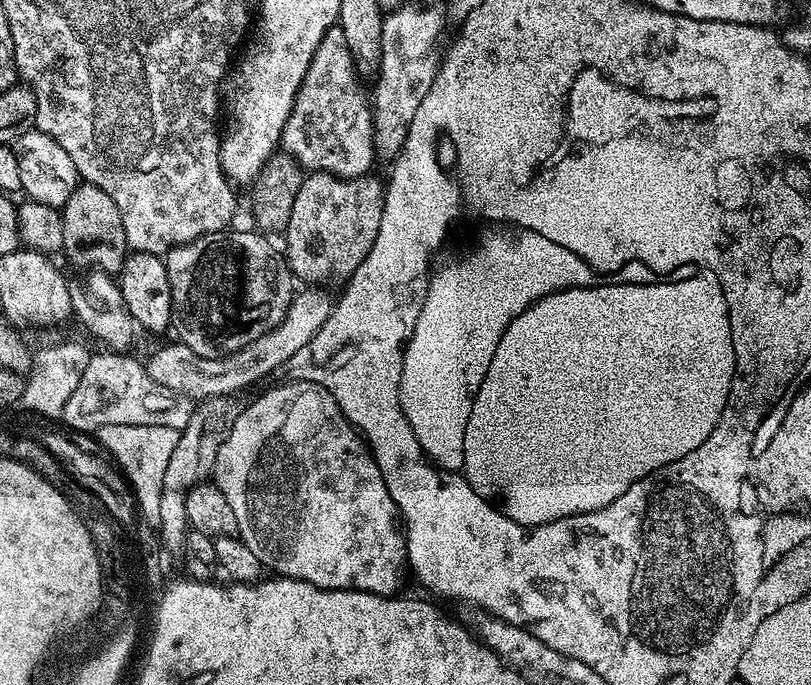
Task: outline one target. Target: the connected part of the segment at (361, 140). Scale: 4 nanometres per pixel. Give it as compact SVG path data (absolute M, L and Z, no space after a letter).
M338 26L326 30L306 70L306 78L302 78L302 86L294 98L290 118L286 118L286 126L280 135L283 151L289 152L301 168L308 172L329 172L345 178L363 176L371 169L368 167L372 164L372 155L377 155L378 152L372 136L374 115L369 89L364 89L360 83L362 80L356 71L356 63L352 60L350 46L346 44L346 34L342 34Z

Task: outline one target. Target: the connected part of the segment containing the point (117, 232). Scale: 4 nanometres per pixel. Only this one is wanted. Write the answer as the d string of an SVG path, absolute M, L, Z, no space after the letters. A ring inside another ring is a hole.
M78 183L63 205L62 213L63 255L80 264L92 264L88 266L99 266L104 270L119 269L129 251L128 239L122 226L122 214L106 190L93 184Z

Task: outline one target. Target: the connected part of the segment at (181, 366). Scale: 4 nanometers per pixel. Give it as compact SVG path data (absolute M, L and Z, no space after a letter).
M308 286L300 291L293 295L286 310L286 318L282 318L282 322L274 326L274 330L262 334L260 338L254 338L254 342L250 342L242 351L219 358L206 358L190 350L190 346L173 342L158 349L146 360L150 378L154 378L154 382L162 382L162 386L185 398L199 402L211 396L231 396L239 393L244 390L240 388L251 382L252 376L272 372L275 368L283 369L288 360L298 354L298 350L308 347L309 342L316 338L326 318L330 318L332 313L333 297L328 297L323 287Z

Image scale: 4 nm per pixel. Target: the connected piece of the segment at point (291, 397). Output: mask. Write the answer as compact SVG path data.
M305 380L287 383L262 393L253 404L252 401L245 403L242 414L234 422L230 434L218 450L214 483L222 490L222 494L226 494L226 502L230 502L230 507L234 510L236 532L246 542L246 546L250 546L260 565L267 571L269 568L272 571L269 573L276 576L298 578L319 588L353 588L371 592L374 596L391 596L399 589L396 587L400 584L400 571L406 568L406 541L396 503L390 498L388 483L382 478L374 457L362 447L362 440L356 429L342 414L340 403L326 389Z

